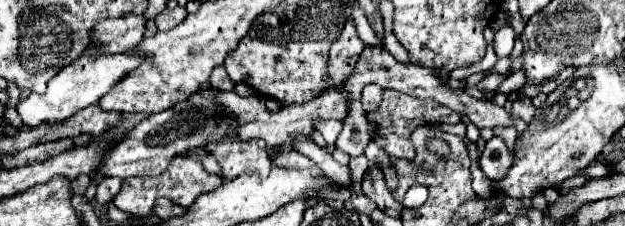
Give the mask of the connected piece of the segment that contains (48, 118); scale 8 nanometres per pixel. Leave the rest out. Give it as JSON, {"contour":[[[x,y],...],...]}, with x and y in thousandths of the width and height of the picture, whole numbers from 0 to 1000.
{"contour":[[[144,204],[128,257],[122,257],[115,283],[102,292],[77,363],[74,416],[51,407],[42,442],[29,451],[26,487],[29,487],[38,558],[48,558],[48,566],[58,566],[64,549],[86,549],[86,540],[106,531],[109,513],[122,504],[125,487],[144,469],[144,460],[154,460],[186,363],[192,363],[192,345],[202,336],[202,319],[218,301],[224,283],[224,265],[227,265],[227,248],[202,248],[202,239],[166,248],[166,239],[154,239],[154,221]]]}

